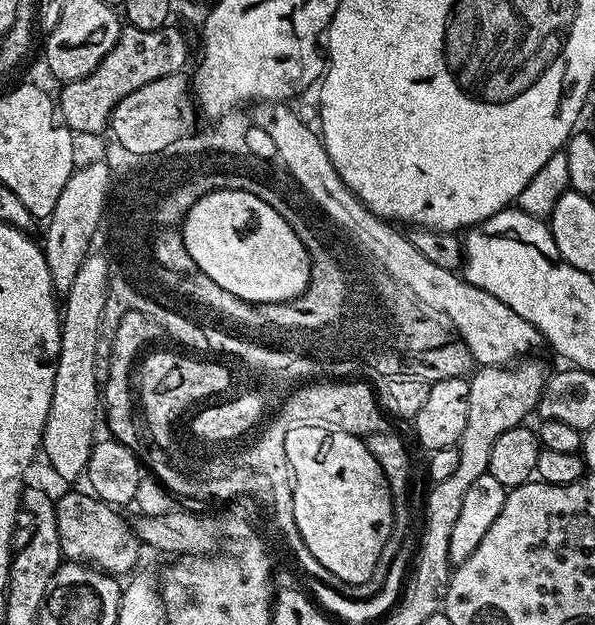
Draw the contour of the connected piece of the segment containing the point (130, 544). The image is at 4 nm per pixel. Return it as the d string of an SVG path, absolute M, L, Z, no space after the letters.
M93 493L66 494L56 502L56 528L60 532L63 559L80 562L115 576L129 575L138 562L140 543L133 525L121 518L119 511L102 502Z

